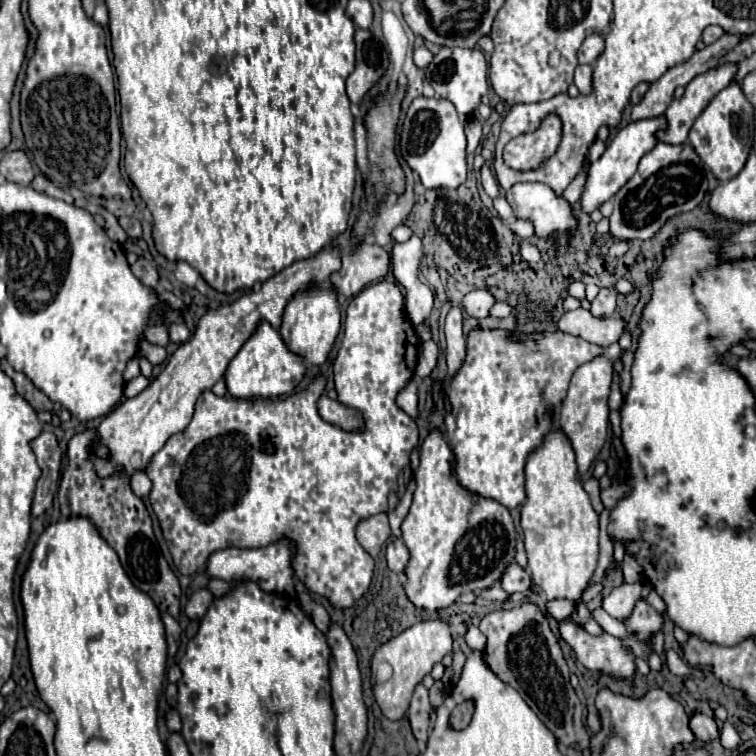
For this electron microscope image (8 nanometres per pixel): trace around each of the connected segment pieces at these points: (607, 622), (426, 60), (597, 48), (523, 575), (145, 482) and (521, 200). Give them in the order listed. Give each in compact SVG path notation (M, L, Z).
M596 608L596 610L592 612L592 618L602 626L604 632L608 632L608 634L612 634L612 636L624 638L624 636L628 634L626 628L624 628L624 624L622 624L620 620L612 618L608 612L604 612L604 608Z
M420 46L414 50L414 64L418 68L426 68L432 62L432 52L426 46Z
M590 34L578 50L578 62L580 64L594 64L596 58L602 54L602 50L604 50L602 34Z
M514 562L514 564L504 572L504 578L500 580L500 584L502 584L502 588L504 588L506 592L526 592L526 590L530 590L532 580L530 580L528 570L522 570L522 568Z
M140 470L132 474L130 484L132 484L132 490L136 490L136 494L140 494L140 498L148 496L148 492L150 492L150 488L152 488L152 482L150 482L148 476L146 476L144 472L140 472Z
M516 184L506 192L506 200L516 218L528 218L534 222L536 236L540 238L552 236L554 232L568 234L576 226L570 204L564 198L556 198L556 194L544 184Z

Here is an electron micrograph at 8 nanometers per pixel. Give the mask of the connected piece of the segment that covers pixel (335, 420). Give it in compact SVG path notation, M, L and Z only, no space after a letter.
M322 396L318 400L318 412L326 422L330 422L342 430L350 430L350 432L364 430L364 418L358 410L352 410L338 400L330 400L328 396Z

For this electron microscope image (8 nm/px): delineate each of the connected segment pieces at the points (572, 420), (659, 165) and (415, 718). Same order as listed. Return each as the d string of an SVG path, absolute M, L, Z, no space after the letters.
M606 352L592 358L590 362L582 364L574 372L568 394L560 408L558 426L568 434L570 442L572 442L580 474L584 474L594 464L594 460L596 460L598 452L602 450L606 436L608 436L608 414L610 414L608 398L610 398L610 390L612 390L612 374L614 374L612 360L608 358Z
M658 142L648 154L642 156L638 164L638 172L616 192L612 198L614 202L614 212L610 216L610 234L618 240L650 240L670 218L676 214L684 214L694 210L706 196L708 192L708 180L706 180L706 166L698 158L698 154L692 150L690 144L662 144Z
M418 684L416 690L414 690L410 708L408 708L410 726L412 726L412 732L418 740L424 740L428 736L430 712L432 712L432 706L430 706L430 700L428 700L428 690L422 684Z

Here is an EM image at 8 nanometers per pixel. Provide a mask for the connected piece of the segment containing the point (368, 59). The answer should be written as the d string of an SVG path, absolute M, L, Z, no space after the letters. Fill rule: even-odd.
M356 30L356 70L346 80L348 98L352 104L360 104L364 96L382 80L388 68L386 48L368 32Z

